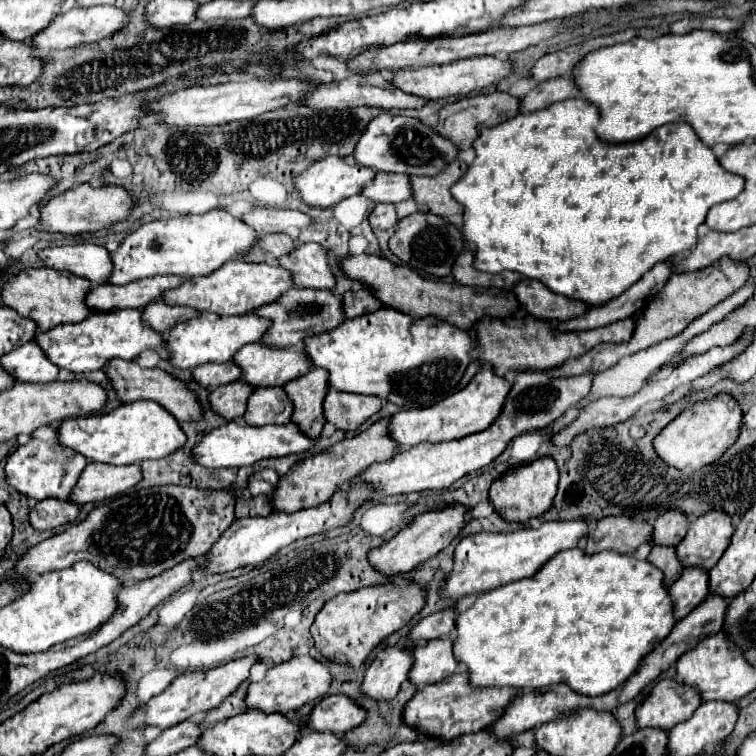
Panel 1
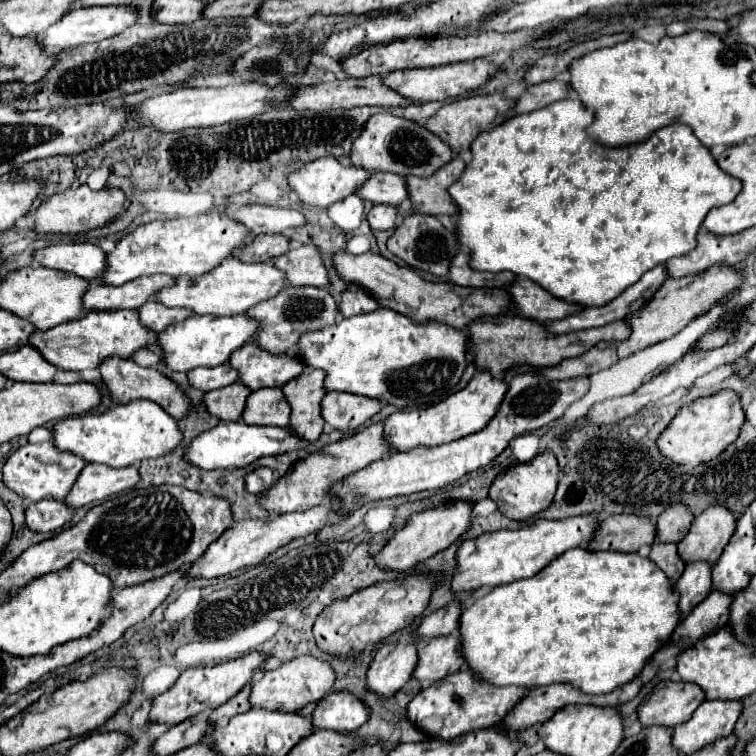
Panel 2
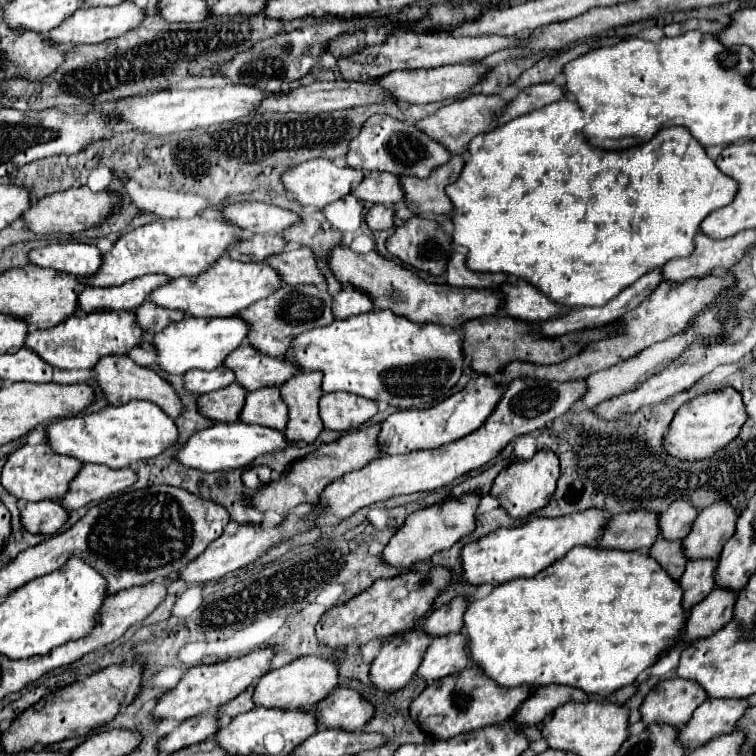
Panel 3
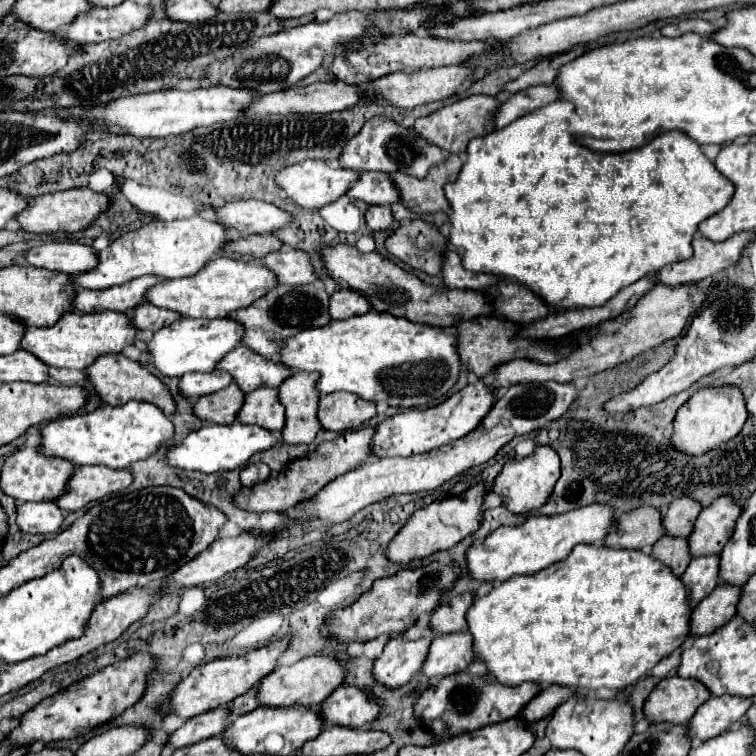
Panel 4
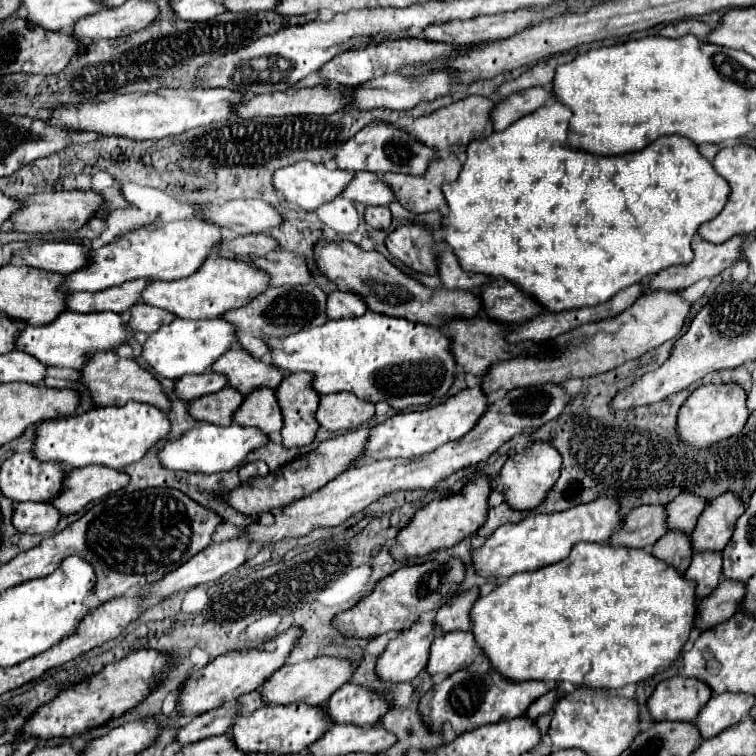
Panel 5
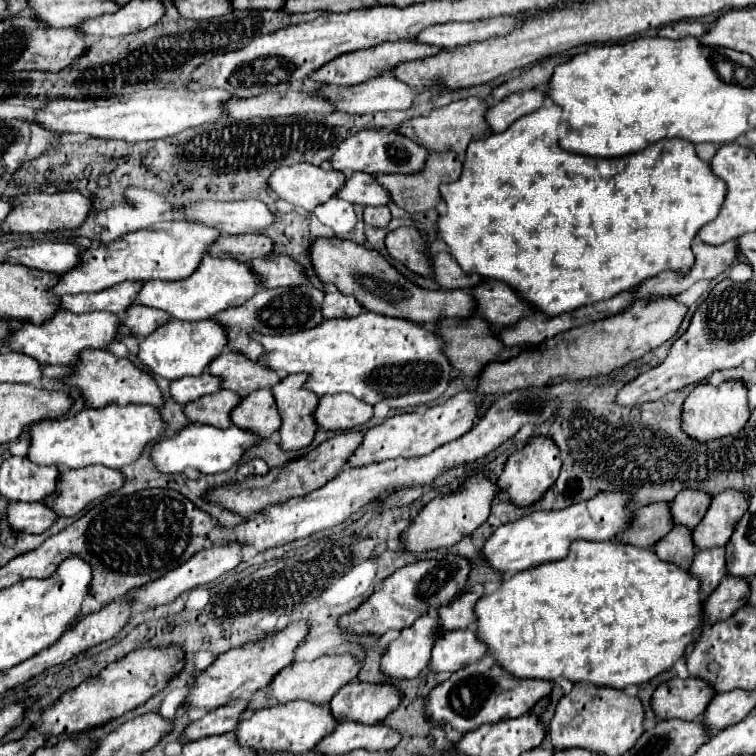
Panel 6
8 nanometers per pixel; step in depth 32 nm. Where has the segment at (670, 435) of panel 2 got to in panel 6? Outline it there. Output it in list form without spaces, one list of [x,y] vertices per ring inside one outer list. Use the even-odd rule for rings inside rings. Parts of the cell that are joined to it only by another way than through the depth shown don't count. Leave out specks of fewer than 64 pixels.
[[[726,380],[720,386],[698,384],[684,402],[684,412],[682,412],[684,430],[690,436],[696,436],[696,440],[714,440],[732,432],[740,432],[740,428],[750,418],[746,394],[748,394],[748,388],[740,380]]]

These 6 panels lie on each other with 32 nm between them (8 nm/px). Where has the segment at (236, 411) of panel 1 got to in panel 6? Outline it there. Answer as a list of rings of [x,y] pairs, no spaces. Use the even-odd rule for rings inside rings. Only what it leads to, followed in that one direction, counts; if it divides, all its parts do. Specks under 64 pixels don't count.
[[[218,390],[214,394],[202,396],[200,400],[188,402],[184,406],[184,416],[190,422],[198,422],[198,424],[210,424],[216,428],[228,428],[230,422],[230,412],[232,408],[240,402],[240,398],[234,392],[224,392]]]

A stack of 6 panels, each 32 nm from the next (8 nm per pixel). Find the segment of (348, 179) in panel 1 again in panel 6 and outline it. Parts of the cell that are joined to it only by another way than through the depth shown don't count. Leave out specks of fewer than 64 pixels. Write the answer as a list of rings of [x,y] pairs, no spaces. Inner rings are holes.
[[[294,164],[274,170],[268,178],[268,188],[296,208],[312,212],[316,206],[330,200],[342,182],[342,172],[324,170],[312,164]]]

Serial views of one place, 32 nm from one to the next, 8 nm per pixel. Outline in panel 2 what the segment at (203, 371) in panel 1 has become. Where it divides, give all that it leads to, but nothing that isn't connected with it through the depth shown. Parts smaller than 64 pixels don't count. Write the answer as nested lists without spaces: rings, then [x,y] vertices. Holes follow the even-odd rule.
[[[220,364],[220,368],[194,368],[186,376],[188,376],[188,384],[202,392],[210,392],[238,380],[236,372],[232,372],[228,364]]]

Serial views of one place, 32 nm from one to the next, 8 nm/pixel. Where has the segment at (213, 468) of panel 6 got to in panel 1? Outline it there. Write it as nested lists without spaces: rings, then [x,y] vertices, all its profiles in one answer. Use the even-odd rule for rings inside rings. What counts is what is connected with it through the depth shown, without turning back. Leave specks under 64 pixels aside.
[[[226,422],[208,434],[192,448],[192,460],[204,468],[240,468],[252,466],[262,458],[286,456],[292,452],[308,452],[314,448],[314,440],[304,436],[292,422],[286,426],[248,426],[238,422]]]

